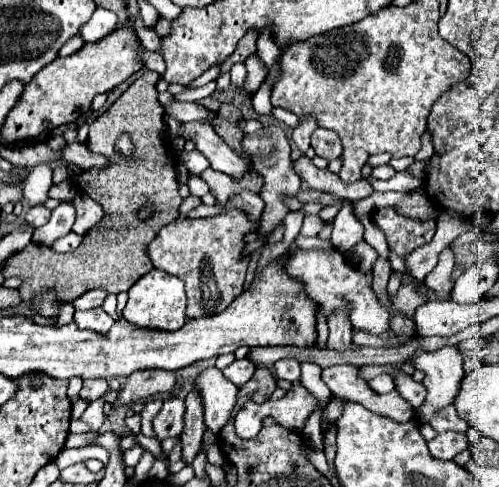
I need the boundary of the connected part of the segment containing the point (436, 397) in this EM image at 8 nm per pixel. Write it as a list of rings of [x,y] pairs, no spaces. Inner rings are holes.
[[[447,346],[447,348],[435,350],[435,352],[417,354],[415,358],[411,358],[411,362],[415,364],[415,368],[425,372],[422,383],[427,389],[427,396],[423,404],[417,408],[417,418],[419,418],[419,422],[429,422],[433,418],[433,414],[437,414],[439,408],[453,404],[453,398],[457,398],[459,388],[461,388],[461,378],[463,378],[463,358],[457,348]]]

